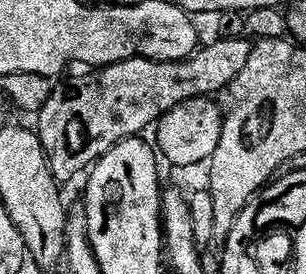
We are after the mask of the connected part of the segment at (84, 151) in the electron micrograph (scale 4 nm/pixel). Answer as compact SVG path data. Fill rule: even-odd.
M246 37L215 38L213 42L178 63L125 59L123 63L86 73L90 75L82 75L71 83L58 83L36 115L36 130L59 184L66 185L82 170L83 174L120 141L141 136L145 127L153 128L176 105L189 99L217 96L217 91L225 92L248 63L252 43Z

